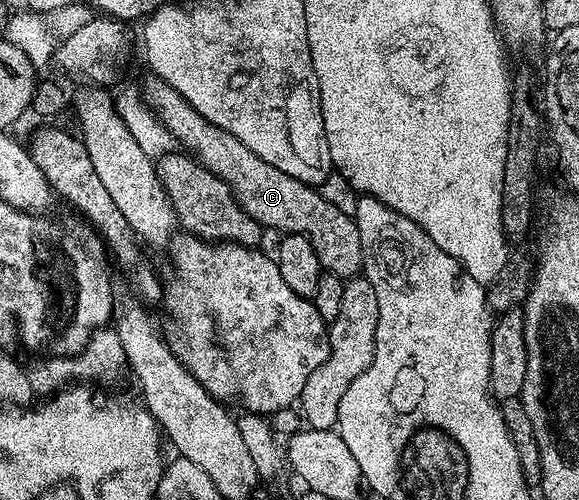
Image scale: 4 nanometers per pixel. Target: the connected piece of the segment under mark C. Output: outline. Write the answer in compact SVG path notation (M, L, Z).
M148 75L148 80L141 84L141 95L156 116L173 134L175 140L185 147L199 163L213 174L217 174L233 190L235 201L245 210L245 214L253 217L264 229L276 228L279 234L307 236L317 250L317 258L324 270L335 276L355 278L363 270L363 251L361 250L361 234L355 225L355 217L337 210L333 202L325 202L318 187L301 182L297 178L289 178L281 170L269 166L265 158L257 158L245 142L237 142L233 134L221 130L221 126L213 126L173 86Z

